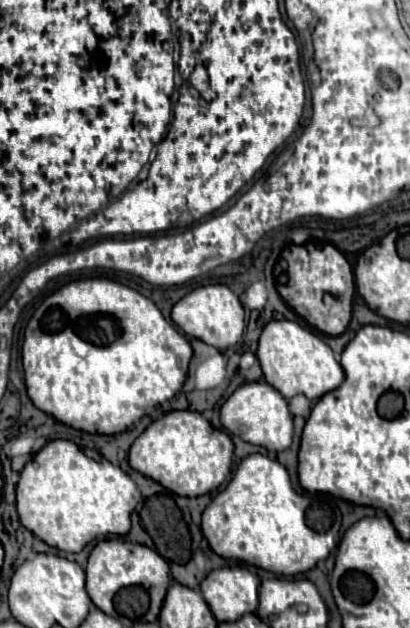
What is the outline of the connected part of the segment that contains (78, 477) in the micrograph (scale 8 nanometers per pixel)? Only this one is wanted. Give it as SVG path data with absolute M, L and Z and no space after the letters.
M66 439L46 443L22 469L16 487L20 523L50 547L80 553L100 535L126 535L130 515L140 501L136 483L100 453L80 449Z

